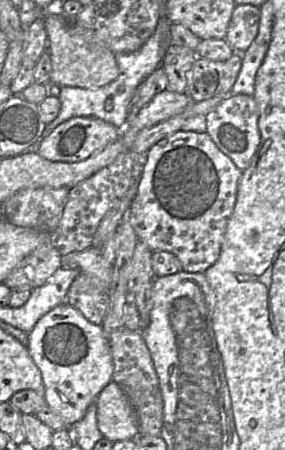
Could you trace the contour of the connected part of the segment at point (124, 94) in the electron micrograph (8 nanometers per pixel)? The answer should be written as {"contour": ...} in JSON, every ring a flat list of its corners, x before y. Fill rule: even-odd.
{"contour":[[161,16,155,32,140,49,131,53,115,54,120,74,117,79,109,84,96,89,59,86,61,89,59,95,60,112,52,122,46,124,41,139,48,136,59,124,73,117,99,118,113,124,122,131,139,112,138,106,132,106,132,98,136,88,147,76,162,65,166,50,171,44,170,25,171,22,165,16]]}

